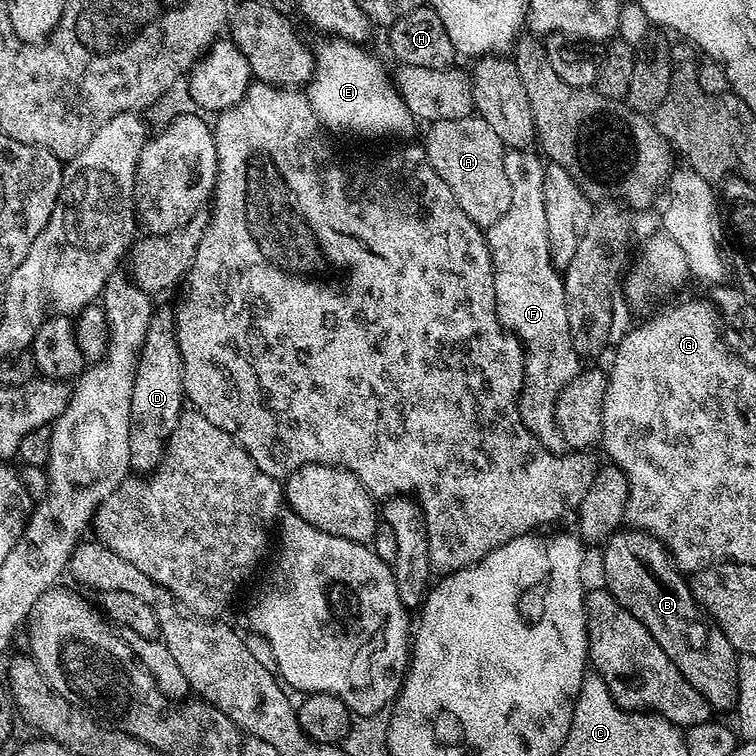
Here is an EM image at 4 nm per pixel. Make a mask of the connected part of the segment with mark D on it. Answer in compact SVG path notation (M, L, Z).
M160 305L147 324L146 338L135 365L134 390L130 404L130 456L132 468L149 473L160 462L170 434L184 410L184 368L177 342L175 309Z

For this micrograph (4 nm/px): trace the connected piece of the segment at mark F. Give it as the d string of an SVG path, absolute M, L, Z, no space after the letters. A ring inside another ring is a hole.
M516 160L513 164L511 161L507 169L508 181L512 183L510 210L506 210L506 214L502 214L502 218L486 232L488 250L492 253L496 314L500 325L524 345L520 421L548 452L560 454L566 445L556 428L556 399L582 370L582 357L571 344L563 279L552 263L544 206L545 165L536 160Z

